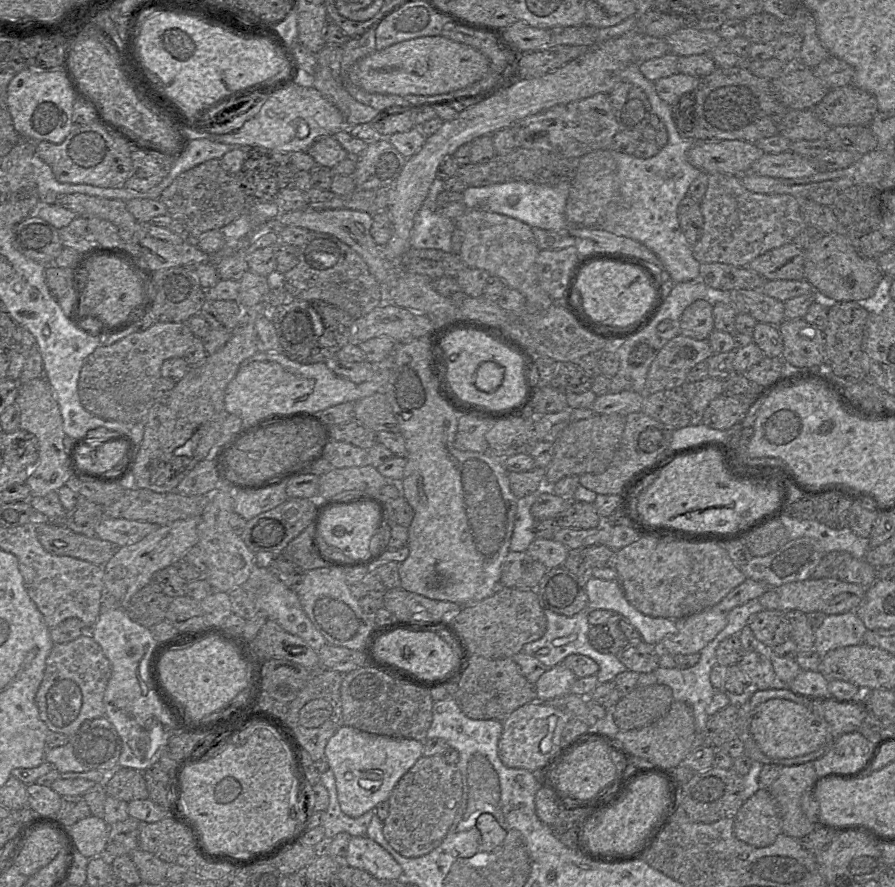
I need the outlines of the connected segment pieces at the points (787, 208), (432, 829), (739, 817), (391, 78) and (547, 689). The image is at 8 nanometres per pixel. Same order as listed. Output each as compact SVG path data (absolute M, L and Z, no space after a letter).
M720 173L708 174L708 187L700 207L704 219L701 239L692 247L693 257L700 263L722 263L735 267L746 267L758 256L790 244L807 227L800 210L800 199L791 195L763 195L750 192L742 182L741 176Z
M443 755L422 756L405 773L392 790L389 815L383 821L383 835L390 846L404 857L419 857L438 847L455 819L462 798L462 775L456 764L449 764Z
M761 787L734 816L736 837L754 847L772 844L782 833L779 808L768 788Z
M439 35L375 50L348 69L346 80L369 93L432 96L457 91L481 80L489 67L488 58L479 50Z
M562 663L548 668L537 680L535 685L538 701L550 701L567 695L577 677Z

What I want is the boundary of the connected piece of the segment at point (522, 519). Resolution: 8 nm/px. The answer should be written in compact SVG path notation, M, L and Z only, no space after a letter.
M535 494L519 497L514 529L510 542L510 551L524 552L535 539L533 525L535 518L531 514L531 506L535 501Z

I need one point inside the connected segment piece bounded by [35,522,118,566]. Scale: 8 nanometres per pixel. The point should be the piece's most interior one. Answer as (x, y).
(56, 538)

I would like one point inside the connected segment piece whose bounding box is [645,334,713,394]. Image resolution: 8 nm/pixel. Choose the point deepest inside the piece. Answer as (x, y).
(675, 360)

